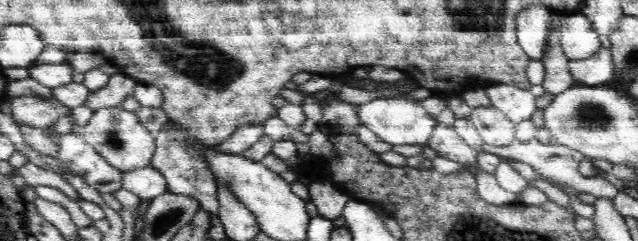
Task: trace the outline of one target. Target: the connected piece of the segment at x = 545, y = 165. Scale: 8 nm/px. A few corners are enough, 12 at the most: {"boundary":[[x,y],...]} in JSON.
{"boundary":[[537,139],[507,146],[481,145],[481,152],[529,164],[542,179],[553,179],[599,198],[616,187],[585,177],[581,152]]}

